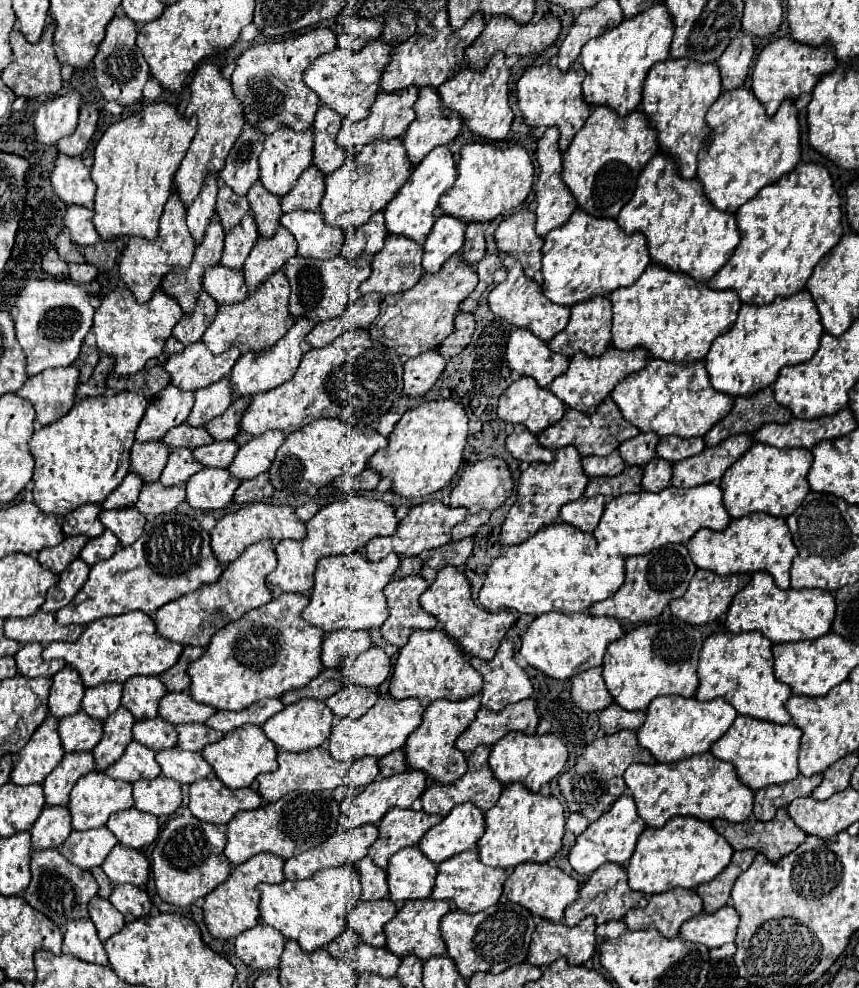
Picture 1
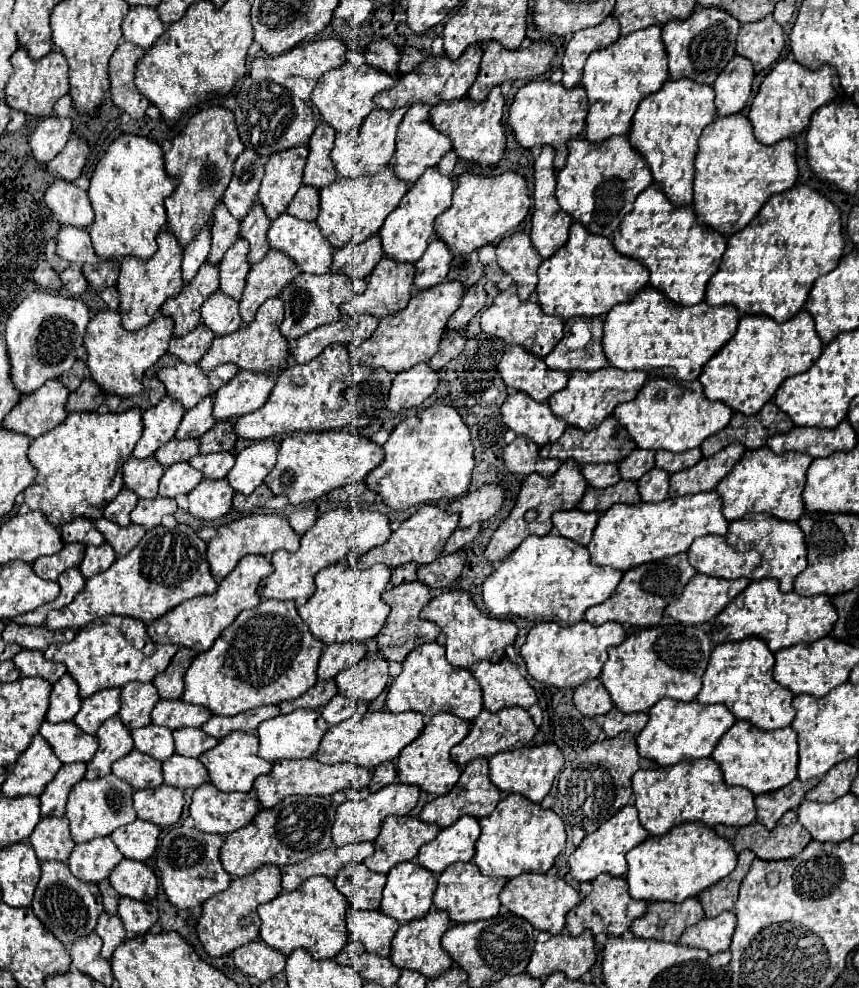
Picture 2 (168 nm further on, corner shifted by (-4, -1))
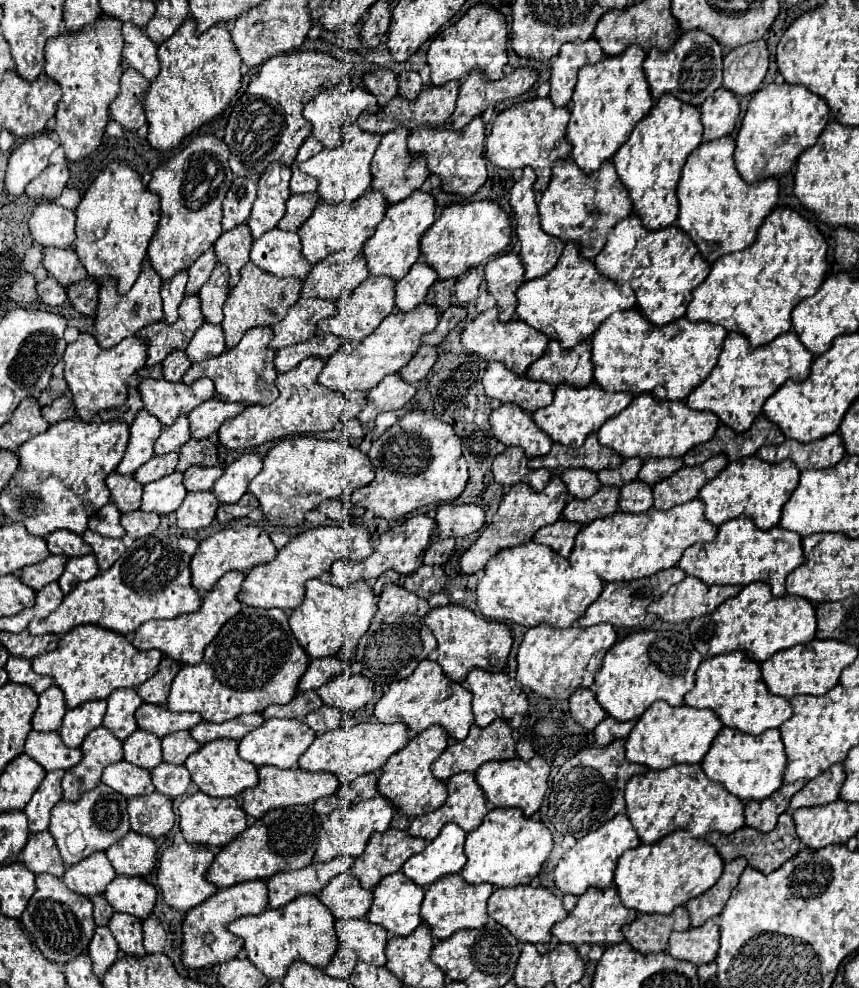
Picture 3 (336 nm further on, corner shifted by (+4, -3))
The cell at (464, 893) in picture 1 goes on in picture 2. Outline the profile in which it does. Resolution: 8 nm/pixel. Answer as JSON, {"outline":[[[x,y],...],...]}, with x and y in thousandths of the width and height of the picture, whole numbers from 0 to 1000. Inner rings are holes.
{"outline":[[[531,872],[522,877],[510,887],[510,899],[505,905],[505,917],[510,921],[519,921],[524,925],[524,931],[529,933],[554,933],[554,931],[568,931],[580,925],[582,911],[580,905],[584,897],[589,895],[589,889],[577,887],[563,887],[552,872]]]}

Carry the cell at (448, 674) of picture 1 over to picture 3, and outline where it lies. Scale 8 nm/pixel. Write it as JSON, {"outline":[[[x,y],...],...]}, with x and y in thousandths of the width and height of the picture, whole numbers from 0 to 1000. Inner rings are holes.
{"outline":[[[491,668],[480,684],[475,684],[473,688],[459,690],[452,696],[452,700],[435,715],[435,725],[445,733],[468,731],[482,743],[489,743],[498,735],[510,733],[510,735],[519,737],[524,747],[536,751],[536,749],[540,749],[545,745],[545,739],[547,739],[547,735],[552,731],[547,711],[549,711],[549,700],[547,698],[542,698],[538,692],[531,692],[531,690],[522,688],[517,684],[515,676],[510,674],[510,670]]]}

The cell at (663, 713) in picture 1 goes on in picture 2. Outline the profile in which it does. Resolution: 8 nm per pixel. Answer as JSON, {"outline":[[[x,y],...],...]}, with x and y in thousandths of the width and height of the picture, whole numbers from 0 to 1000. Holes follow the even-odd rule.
{"outline":[[[771,706],[759,715],[754,725],[757,729],[752,737],[743,743],[740,753],[745,765],[757,767],[768,775],[782,775],[801,767],[827,765],[836,749],[852,737],[852,733],[857,733],[854,723],[843,713],[815,713],[810,709],[789,711]]]}

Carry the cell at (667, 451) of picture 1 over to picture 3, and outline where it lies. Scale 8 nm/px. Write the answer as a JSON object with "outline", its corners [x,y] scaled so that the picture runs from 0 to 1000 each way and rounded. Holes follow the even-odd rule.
{"outline":[[[752,466],[747,476],[743,478],[743,486],[747,486],[754,492],[761,492],[768,486],[778,484],[782,478],[787,478],[792,472],[794,466]]]}

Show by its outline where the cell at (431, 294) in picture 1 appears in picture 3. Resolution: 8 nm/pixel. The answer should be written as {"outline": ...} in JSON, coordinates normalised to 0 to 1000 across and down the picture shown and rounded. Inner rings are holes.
{"outline":[[[489,308],[489,312],[482,312],[480,316],[470,318],[459,316],[449,320],[447,326],[442,326],[442,330],[431,340],[426,340],[417,350],[412,350],[407,358],[403,358],[400,352],[391,354],[391,358],[386,358],[380,364],[380,370],[373,377],[370,387],[389,397],[412,397],[412,395],[428,397],[447,381],[461,379],[468,370],[473,370],[482,360],[482,356],[487,354],[487,350],[491,348],[491,340],[503,336],[508,328],[510,328],[510,316],[508,310],[501,308]]]}

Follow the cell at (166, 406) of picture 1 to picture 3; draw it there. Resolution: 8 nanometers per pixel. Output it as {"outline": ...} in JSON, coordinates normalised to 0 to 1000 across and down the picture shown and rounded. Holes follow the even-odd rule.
{"outline":[[[163,415],[156,429],[151,431],[151,445],[142,468],[137,470],[137,480],[156,480],[168,468],[179,462],[179,447],[189,437],[189,429],[172,417]]]}

